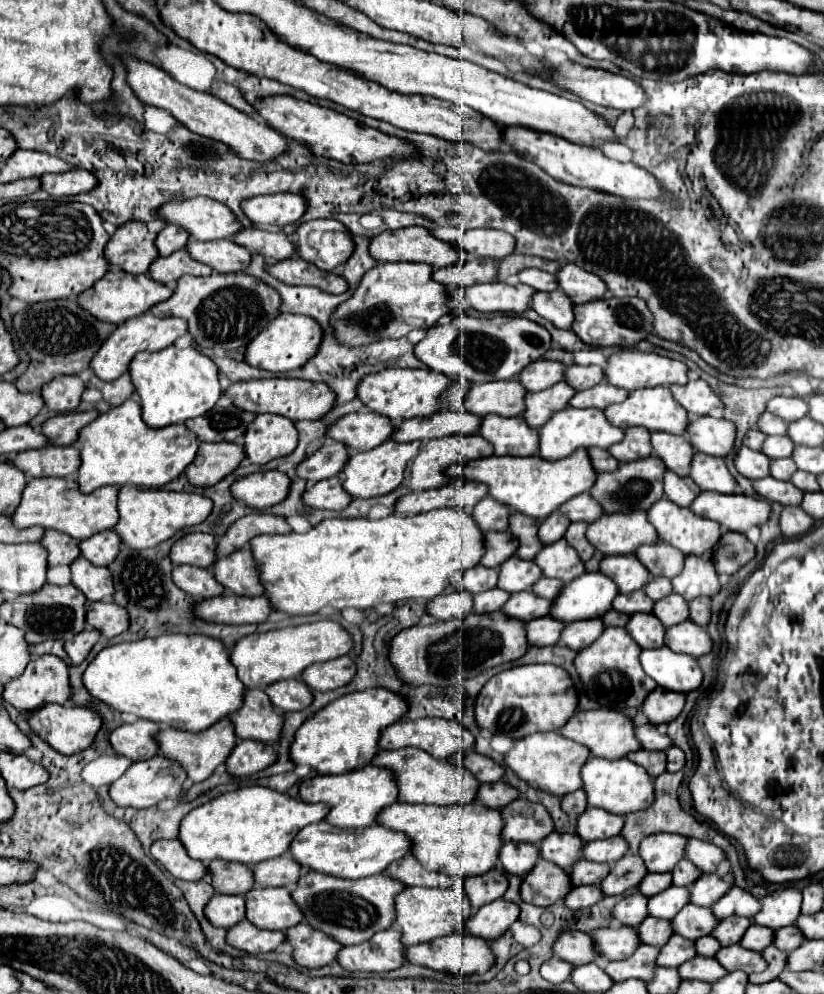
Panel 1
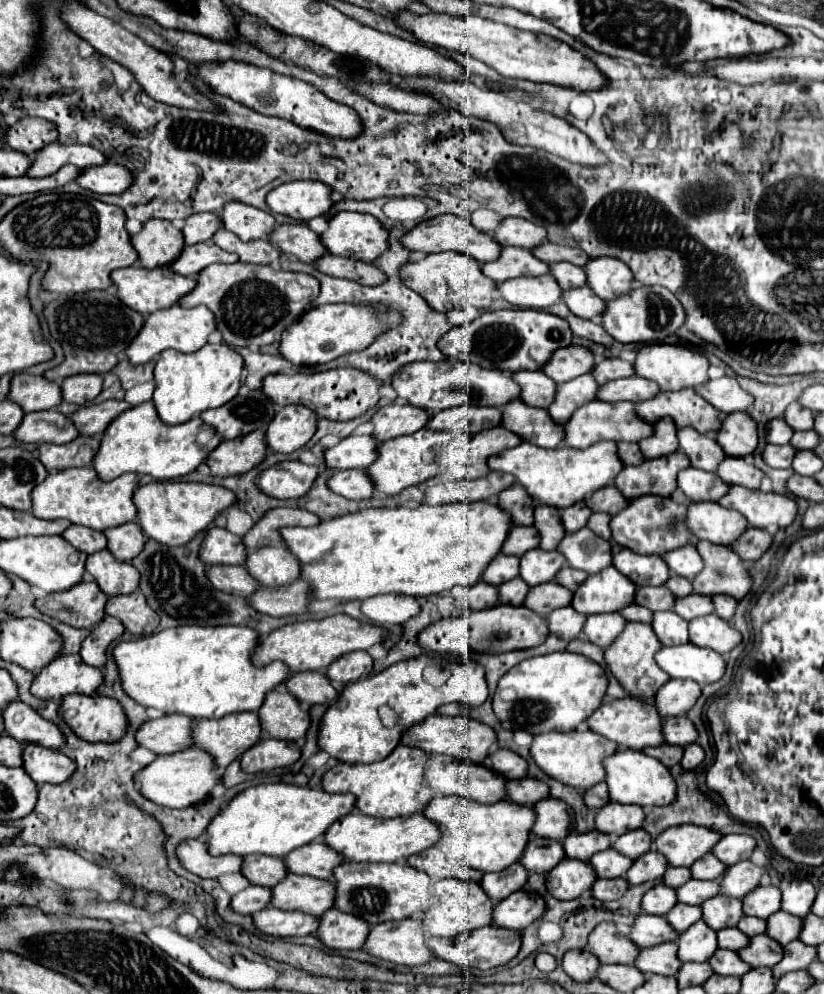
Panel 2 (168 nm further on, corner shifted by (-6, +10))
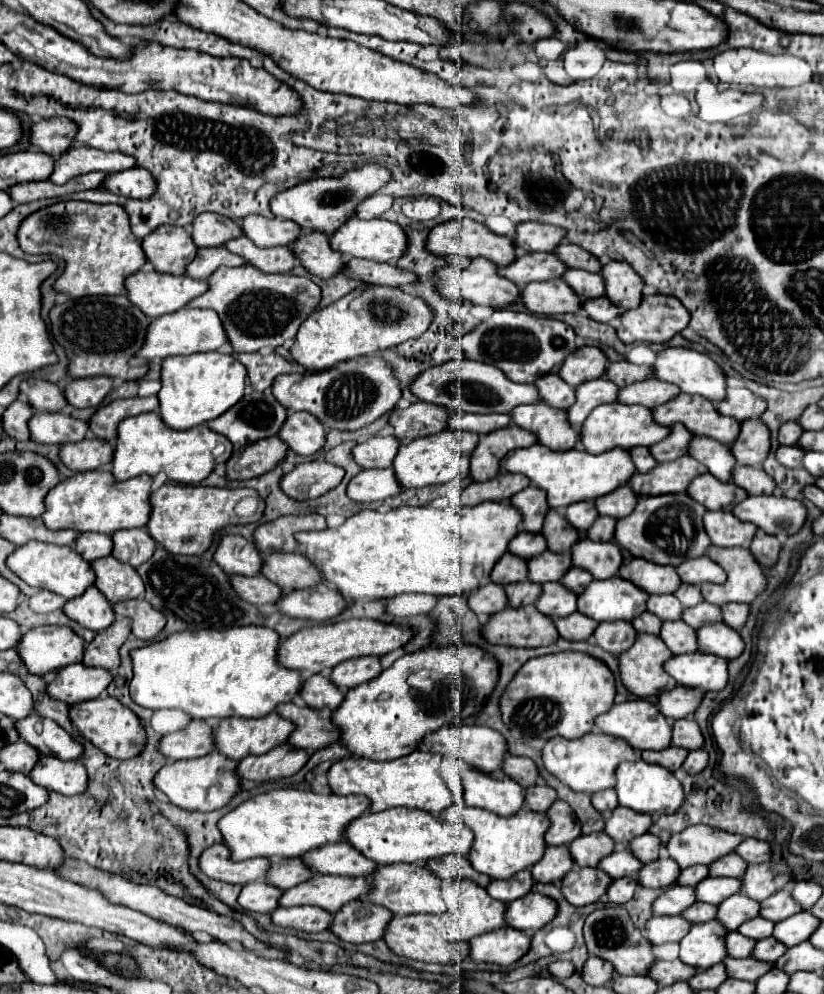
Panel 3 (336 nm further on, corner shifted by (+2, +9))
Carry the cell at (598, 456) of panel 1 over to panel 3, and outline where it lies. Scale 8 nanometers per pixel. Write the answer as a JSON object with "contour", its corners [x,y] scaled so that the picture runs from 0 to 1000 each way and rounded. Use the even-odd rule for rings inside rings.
{"contour":[[[769,451],[769,453],[765,453],[765,457],[767,457],[767,463],[769,463],[774,475],[786,475],[789,471],[796,469],[796,463],[786,451]]]}

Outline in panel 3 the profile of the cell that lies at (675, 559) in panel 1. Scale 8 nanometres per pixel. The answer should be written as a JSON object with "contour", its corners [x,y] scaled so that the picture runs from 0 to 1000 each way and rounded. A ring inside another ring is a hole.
{"contour":[[[859,559],[835,561],[825,569],[820,569],[820,573],[828,586],[833,588],[852,588],[852,586],[876,588],[881,584],[881,575],[869,565],[864,565]]]}

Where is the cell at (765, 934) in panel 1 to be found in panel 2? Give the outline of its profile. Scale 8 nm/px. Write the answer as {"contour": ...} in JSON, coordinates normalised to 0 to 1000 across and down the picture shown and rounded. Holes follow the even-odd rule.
{"contour":[[[944,916],[939,921],[934,921],[930,925],[930,941],[937,943],[939,947],[944,947],[947,951],[956,951],[959,947],[964,947],[968,943],[968,937],[973,933],[973,925],[964,923],[959,919]]]}

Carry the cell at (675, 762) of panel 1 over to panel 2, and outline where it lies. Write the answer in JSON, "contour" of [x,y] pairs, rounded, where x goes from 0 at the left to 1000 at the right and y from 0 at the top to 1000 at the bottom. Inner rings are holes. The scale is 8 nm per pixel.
{"contour":[[[837,747],[837,749],[830,752],[830,760],[828,760],[825,770],[828,770],[830,774],[842,774],[845,770],[852,768],[852,764],[854,764],[852,752],[850,752],[847,747]]]}

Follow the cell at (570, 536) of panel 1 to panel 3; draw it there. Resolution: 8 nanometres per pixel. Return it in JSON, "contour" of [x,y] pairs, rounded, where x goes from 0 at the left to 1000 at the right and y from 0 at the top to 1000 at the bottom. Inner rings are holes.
{"contour":[[[726,519],[723,525],[714,533],[714,541],[721,545],[740,545],[745,541],[745,525],[748,521]]]}

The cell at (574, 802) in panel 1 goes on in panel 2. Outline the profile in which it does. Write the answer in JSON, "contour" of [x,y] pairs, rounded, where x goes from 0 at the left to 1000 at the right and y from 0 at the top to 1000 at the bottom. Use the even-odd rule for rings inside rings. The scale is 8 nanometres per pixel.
{"contour":[[[726,788],[726,790],[721,790],[721,792],[716,792],[716,794],[711,794],[709,796],[709,808],[714,810],[714,812],[723,812],[723,814],[728,814],[735,806],[740,806],[738,802],[735,802],[735,790],[733,788]]]}

